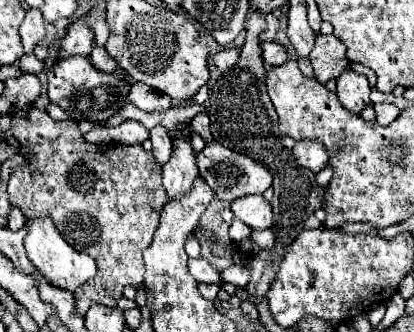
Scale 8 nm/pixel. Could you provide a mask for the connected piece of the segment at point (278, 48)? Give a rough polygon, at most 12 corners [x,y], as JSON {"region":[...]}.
{"region":[[275,41],[263,43],[265,63],[277,67],[287,61],[287,49]]}

